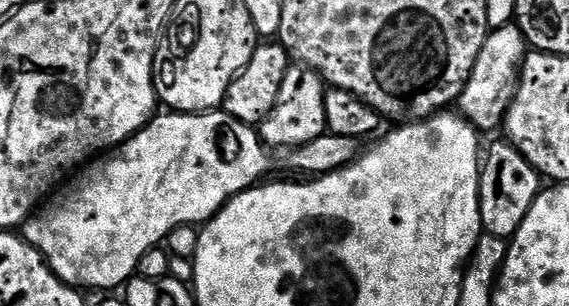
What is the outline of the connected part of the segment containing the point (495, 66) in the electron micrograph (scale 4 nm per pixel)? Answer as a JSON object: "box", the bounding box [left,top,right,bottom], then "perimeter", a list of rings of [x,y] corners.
{"box":[456,23,527,133],"perimeter":[[[517,23],[491,27],[484,46],[480,46],[480,58],[476,58],[476,66],[472,66],[472,74],[456,101],[457,111],[465,116],[466,121],[478,129],[479,133],[494,132],[497,128],[499,131],[503,127],[506,112],[510,109],[510,103],[518,89],[522,62],[527,51],[526,39]]]}

